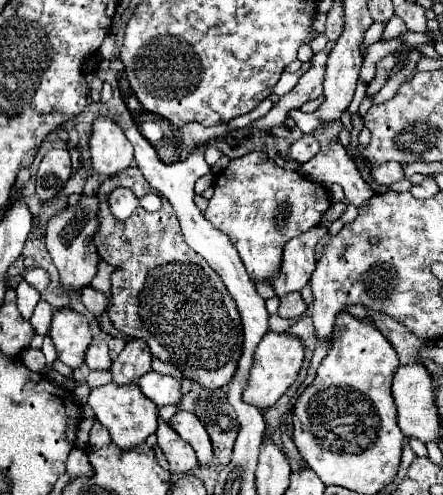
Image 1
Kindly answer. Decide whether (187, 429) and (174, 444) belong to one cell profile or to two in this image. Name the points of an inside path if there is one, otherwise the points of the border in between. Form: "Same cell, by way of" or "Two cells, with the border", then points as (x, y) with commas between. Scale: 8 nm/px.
Two cells, with the border (169, 422), (176, 430), (176, 433), (194, 448), (198, 467)

